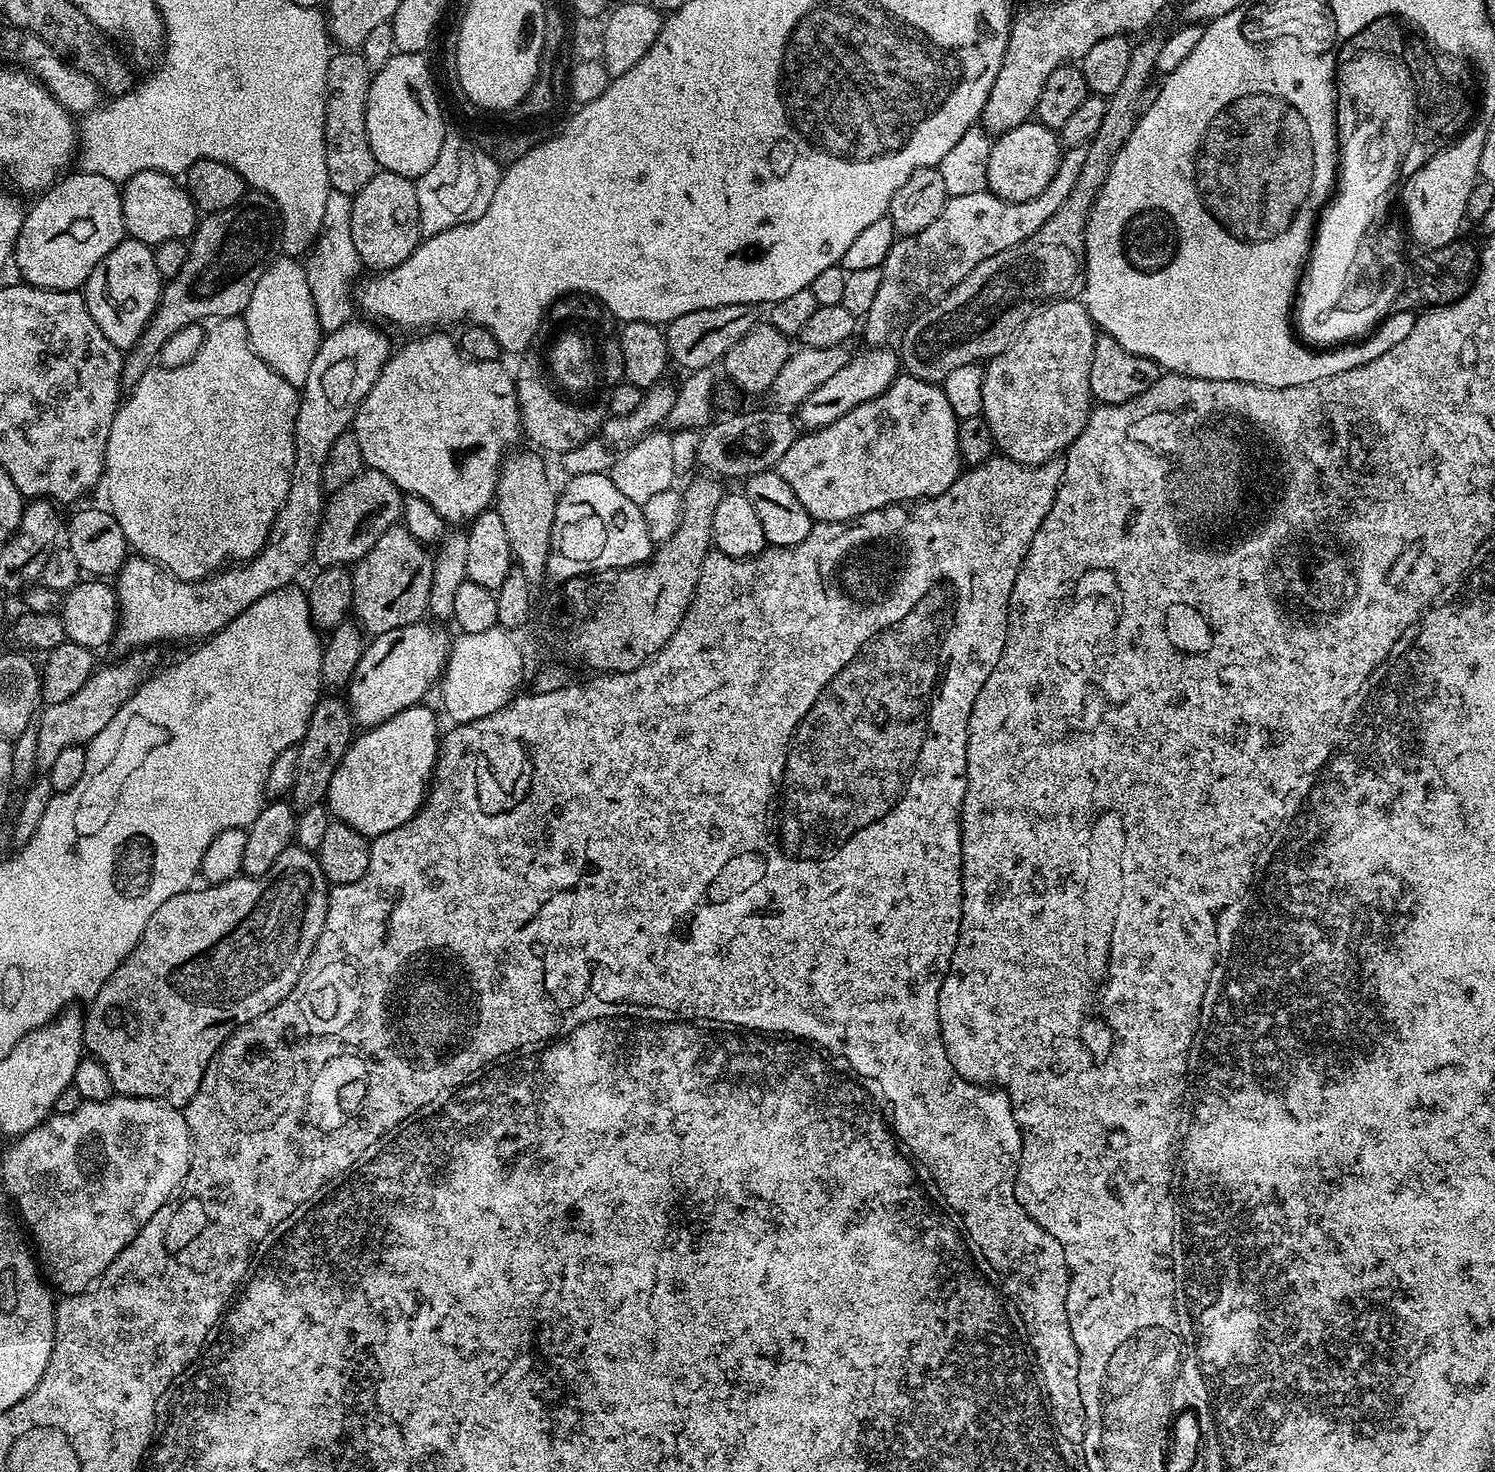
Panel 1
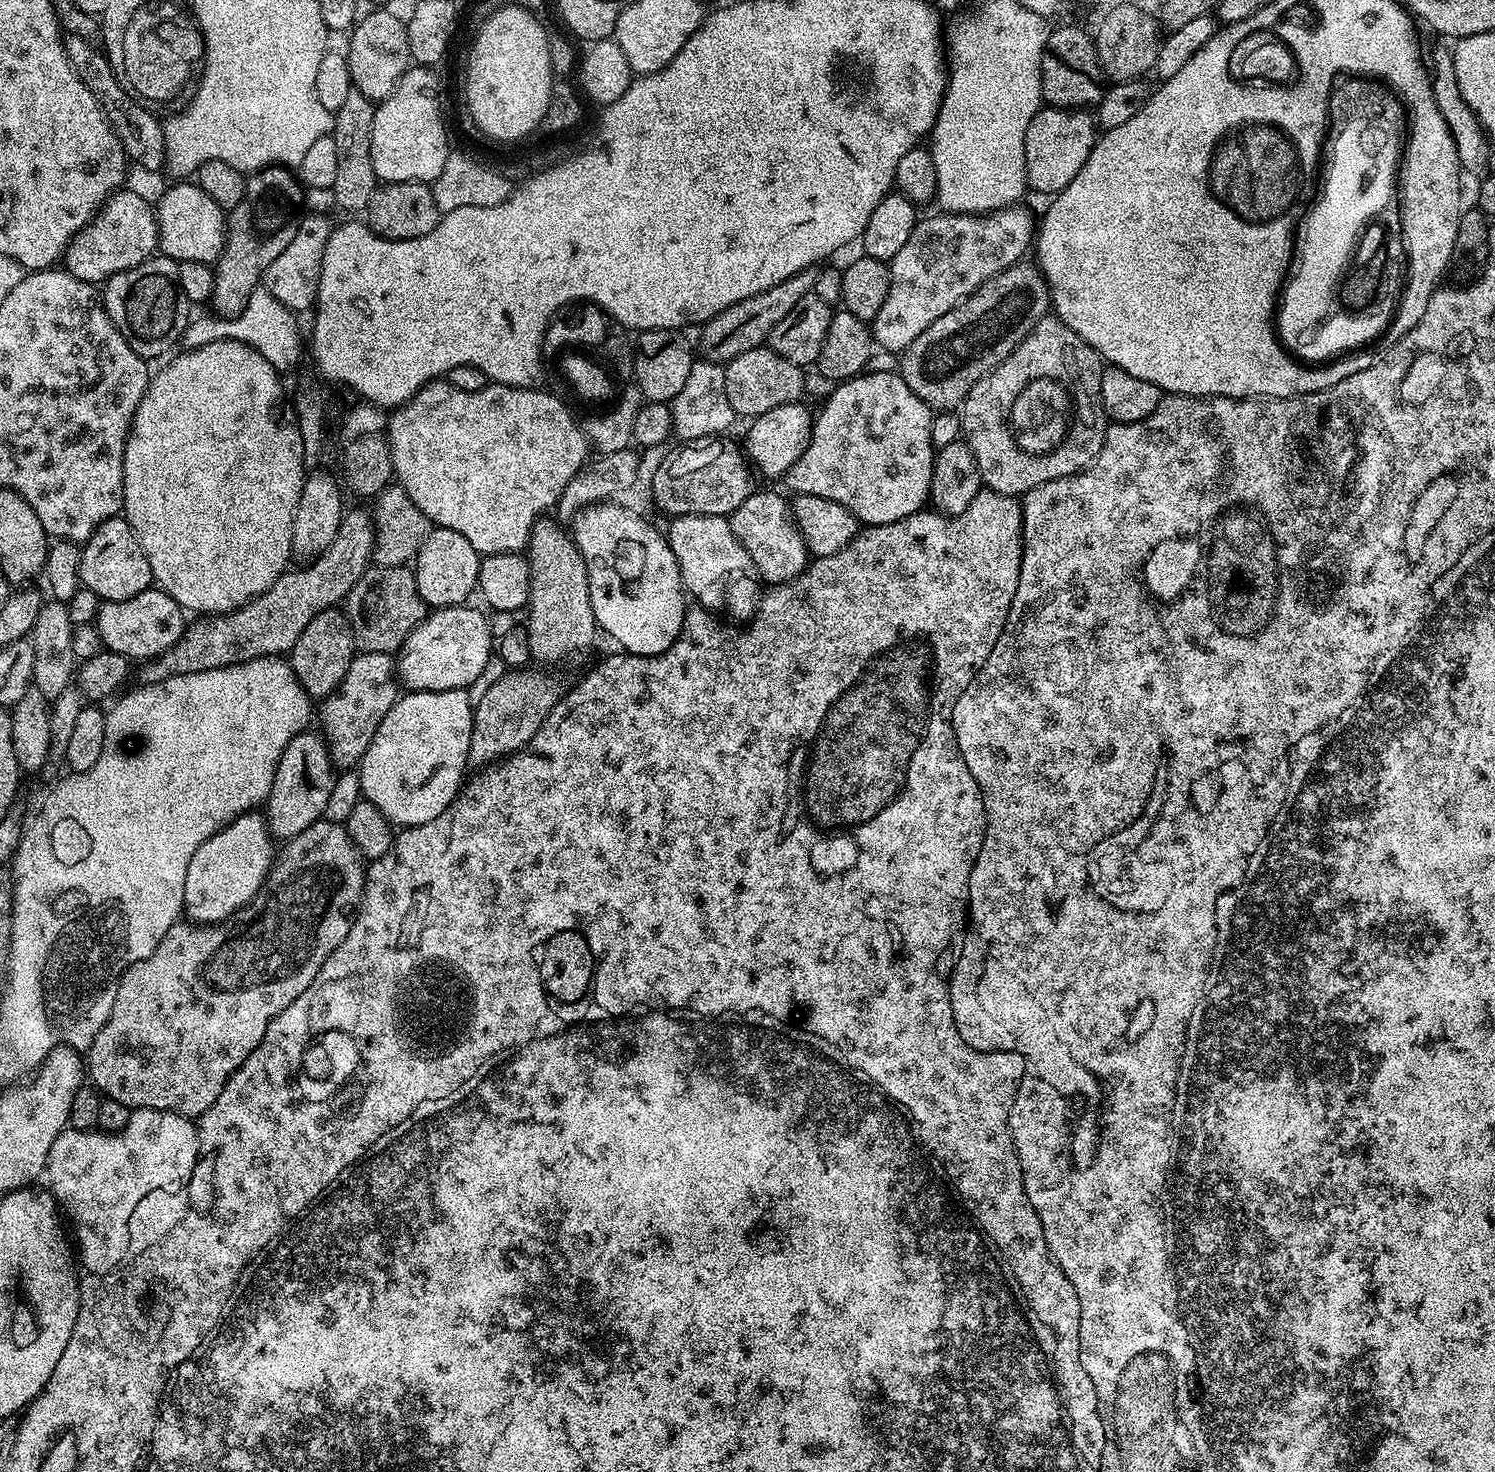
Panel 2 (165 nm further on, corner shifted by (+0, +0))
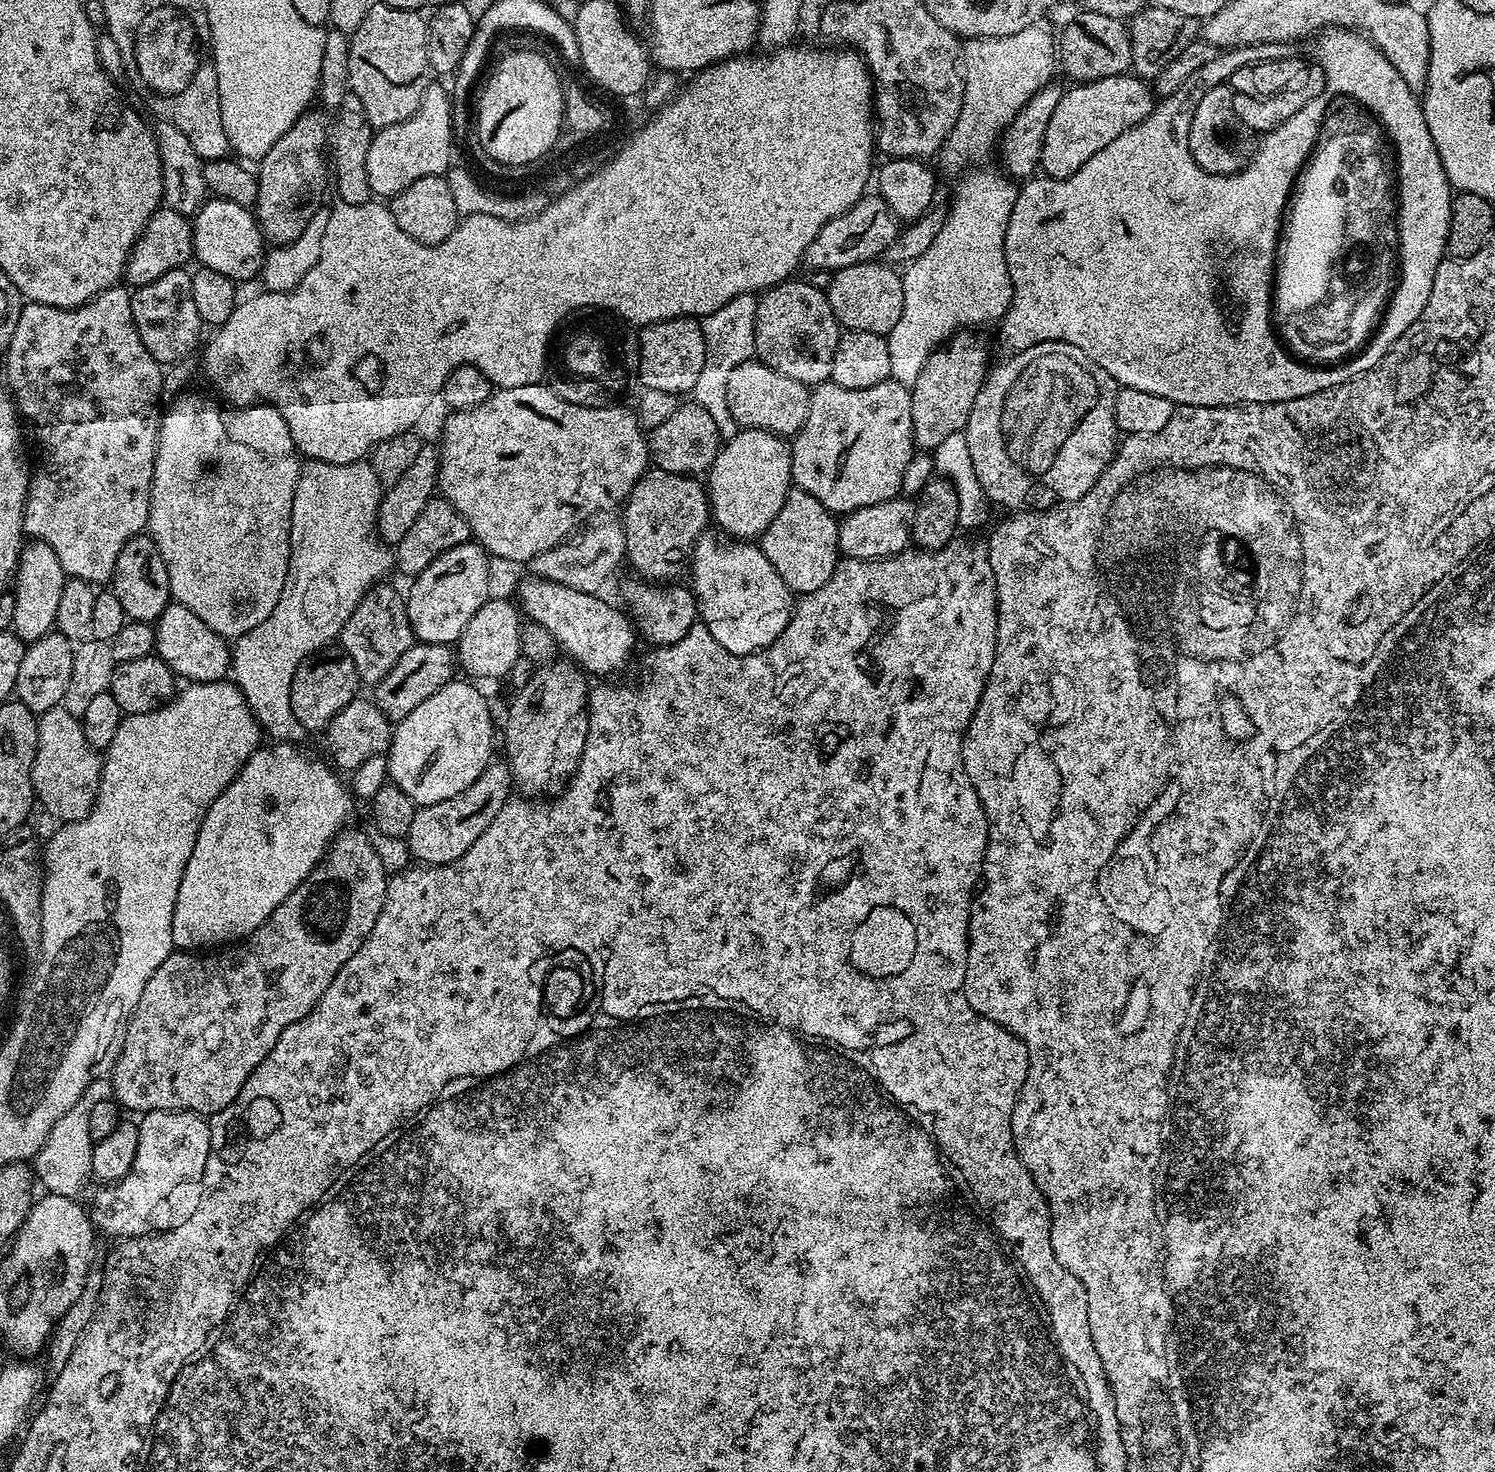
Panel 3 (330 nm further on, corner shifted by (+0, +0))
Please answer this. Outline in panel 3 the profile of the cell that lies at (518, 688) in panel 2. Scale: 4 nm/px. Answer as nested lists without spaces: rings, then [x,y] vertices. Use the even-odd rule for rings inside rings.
[[[489,762],[486,770],[478,774],[478,778],[469,788],[462,790],[454,798],[446,802],[434,802],[415,809],[413,821],[406,835],[408,848],[412,851],[413,861],[424,866],[435,866],[437,864],[449,864],[466,854],[478,838],[494,822],[498,810],[513,795],[514,785],[512,783],[512,771],[508,769],[507,763]]]

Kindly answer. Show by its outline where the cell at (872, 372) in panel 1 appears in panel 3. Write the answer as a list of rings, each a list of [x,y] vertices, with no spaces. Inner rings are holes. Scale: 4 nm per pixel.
[[[757,428],[737,431],[736,435],[719,449],[714,458],[712,467],[706,473],[706,487],[710,516],[714,524],[721,528],[719,531],[736,542],[755,541],[764,533],[766,526],[770,526],[770,522],[774,522],[778,510],[782,510],[782,506],[786,502],[789,488],[793,487],[792,450],[789,441],[785,437],[776,436],[772,432]]]

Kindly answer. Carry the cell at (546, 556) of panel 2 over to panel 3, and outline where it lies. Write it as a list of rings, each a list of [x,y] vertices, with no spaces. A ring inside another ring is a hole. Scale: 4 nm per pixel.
[[[560,658],[547,666],[537,667],[533,677],[530,678],[530,682],[527,682],[526,686],[522,687],[521,690],[517,691],[515,695],[513,695],[514,698],[512,700],[512,705],[508,708],[508,725],[504,728],[504,752],[508,755],[508,757],[506,757],[506,763],[508,765],[508,769],[512,771],[512,783],[517,793],[523,794],[525,797],[532,798],[537,795],[535,792],[540,792],[547,786],[548,775],[551,774],[552,767],[556,764],[556,751],[560,748],[560,735],[567,730],[568,723],[570,723],[571,720],[579,714],[579,712],[581,715],[581,713],[585,711],[586,705],[590,699],[590,684],[587,684],[584,679],[586,679],[585,673],[581,671],[581,669],[577,667],[571,659]]]

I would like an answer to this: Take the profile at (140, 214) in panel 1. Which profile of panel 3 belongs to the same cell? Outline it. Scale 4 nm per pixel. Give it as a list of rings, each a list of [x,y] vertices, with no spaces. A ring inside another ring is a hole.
[[[208,198],[196,211],[191,226],[192,250],[195,259],[200,259],[199,263],[203,267],[218,270],[218,274],[226,274],[237,282],[261,275],[261,261],[266,256],[266,241],[252,208],[238,206],[238,202]]]

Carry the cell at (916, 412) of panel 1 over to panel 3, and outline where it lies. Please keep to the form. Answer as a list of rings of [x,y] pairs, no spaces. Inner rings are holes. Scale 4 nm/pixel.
[[[891,378],[878,382],[878,386],[866,386],[866,390],[846,390],[831,382],[815,385],[808,394],[806,422],[796,433],[790,447],[793,485],[818,498],[828,512],[847,514],[878,502],[897,499],[902,474],[906,474],[906,466],[914,455],[909,385],[899,384]]]

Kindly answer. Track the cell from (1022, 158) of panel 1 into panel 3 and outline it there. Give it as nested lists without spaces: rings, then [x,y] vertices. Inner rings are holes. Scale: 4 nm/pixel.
[[[1135,74],[1098,78],[1087,82],[1077,83],[1069,87],[1062,94],[1050,123],[1046,126],[1046,138],[1042,138],[1042,154],[1040,155],[1040,168],[1045,177],[1068,182],[1073,179],[1075,172],[1080,172],[1103,148],[1119,141],[1134,126],[1138,126],[1152,113],[1154,107],[1154,92],[1148,88],[1143,79]]]

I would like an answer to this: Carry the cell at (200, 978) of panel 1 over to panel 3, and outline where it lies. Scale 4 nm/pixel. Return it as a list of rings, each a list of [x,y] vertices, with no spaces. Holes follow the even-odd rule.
[[[341,831],[340,835],[333,840],[328,853],[318,862],[315,870],[298,885],[294,894],[290,894],[286,902],[282,902],[282,906],[278,906],[278,910],[274,910],[274,914],[270,914],[270,918],[266,918],[266,922],[262,922],[262,926],[258,926],[250,935],[215,954],[193,954],[188,950],[174,950],[166,958],[166,962],[162,962],[162,966],[154,970],[150,982],[146,982],[138,1006],[128,1017],[128,1023],[122,1033],[122,1043],[114,1056],[110,1073],[113,1092],[111,1095],[121,1109],[128,1111],[129,1108],[130,1111],[136,1112],[135,1114],[154,1110],[170,1110],[171,1112],[198,1112],[205,1118],[212,1117],[216,1112],[230,1106],[234,1098],[238,1098],[246,1078],[250,1078],[250,1074],[263,1062],[266,1054],[274,1050],[282,1030],[286,1030],[286,1026],[298,1022],[306,1014],[310,1014],[310,1010],[314,1010],[322,994],[326,994],[328,988],[336,983],[338,970],[342,970],[342,966],[350,962],[350,958],[359,950],[362,942],[366,942],[370,930],[374,930],[374,922],[378,922],[378,914],[382,914],[382,906],[386,902],[388,893],[389,873],[384,872],[384,864],[380,861],[380,856],[376,853],[371,838],[364,832],[348,831]]]

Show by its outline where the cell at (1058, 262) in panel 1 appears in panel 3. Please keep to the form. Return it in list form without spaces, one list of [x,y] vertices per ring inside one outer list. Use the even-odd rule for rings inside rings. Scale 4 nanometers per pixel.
[[[964,330],[952,337],[951,340],[940,345],[935,352],[932,353],[930,359],[922,366],[922,372],[918,374],[916,381],[911,384],[910,391],[912,393],[912,442],[917,449],[934,450],[938,446],[942,446],[942,442],[946,442],[946,438],[963,433],[965,426],[968,425],[970,418],[970,410],[974,406],[974,398],[978,398],[980,393],[980,385],[984,383],[989,371],[990,363],[988,364],[988,344],[980,336],[975,336],[975,331]]]

